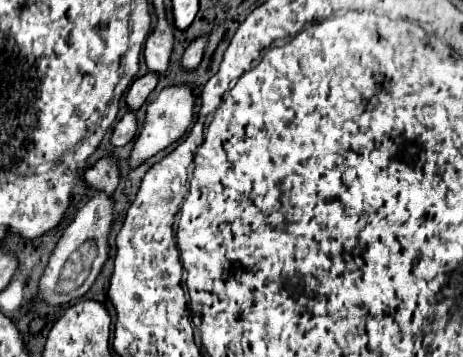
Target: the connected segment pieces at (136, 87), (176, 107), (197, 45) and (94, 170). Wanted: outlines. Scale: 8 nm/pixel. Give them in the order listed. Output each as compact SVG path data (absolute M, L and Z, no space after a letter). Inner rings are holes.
M146 74L132 82L132 86L128 88L128 94L126 94L126 106L130 112L140 110L140 106L146 102L148 94L156 88L156 82L158 82L158 74Z
M186 84L164 88L158 94L158 98L154 102L150 102L146 108L146 118L134 138L132 152L126 160L128 168L136 168L136 166L144 164L148 158L156 156L160 150L178 142L186 134L186 130L192 126L192 120L194 120L194 94L192 94L192 90Z
M206 36L196 38L194 42L190 42L190 46L186 48L186 52L184 52L184 56L182 56L182 68L184 68L184 70L190 72L190 70L198 68L206 44L208 44L208 38L206 38Z
M106 156L100 162L96 162L92 168L84 170L82 178L90 190L112 196L112 192L118 186L118 160L114 156Z

